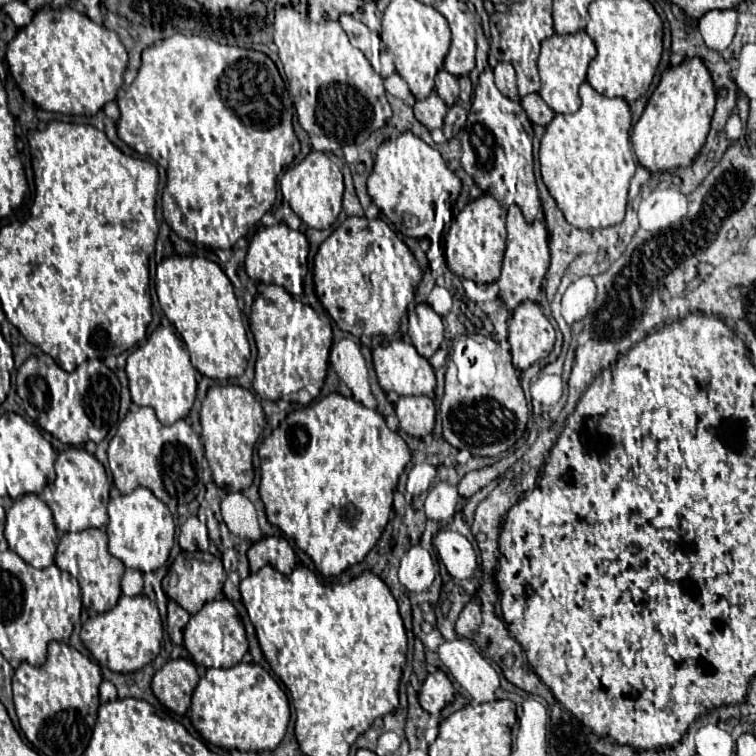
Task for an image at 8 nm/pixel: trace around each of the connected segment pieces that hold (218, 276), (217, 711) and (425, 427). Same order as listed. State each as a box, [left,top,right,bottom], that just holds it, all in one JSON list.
[[155,257,249,379],[191,663,291,751],[395,395,435,437]]

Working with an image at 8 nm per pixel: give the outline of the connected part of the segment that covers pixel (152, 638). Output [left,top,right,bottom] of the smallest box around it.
[81,595,163,673]

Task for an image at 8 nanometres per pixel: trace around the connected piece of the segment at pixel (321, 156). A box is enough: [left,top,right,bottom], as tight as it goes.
[281,151,343,229]

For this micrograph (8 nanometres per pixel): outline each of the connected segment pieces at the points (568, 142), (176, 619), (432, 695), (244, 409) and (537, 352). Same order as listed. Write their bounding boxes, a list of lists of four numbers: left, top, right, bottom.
[[540,83,637,229],[167,601,189,645],[419,671,455,715],[201,385,265,491],[509,301,555,369]]

